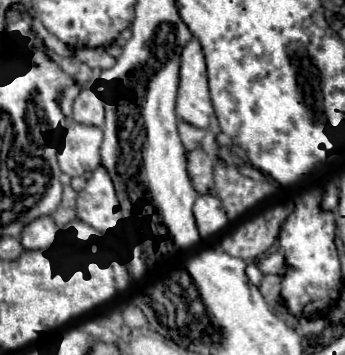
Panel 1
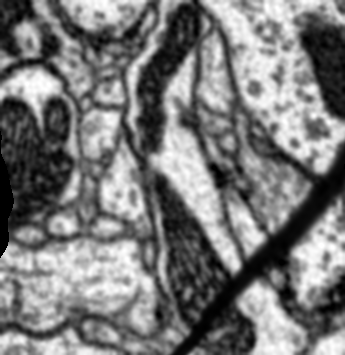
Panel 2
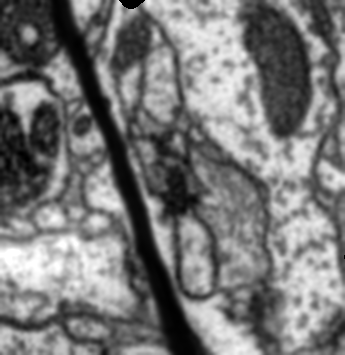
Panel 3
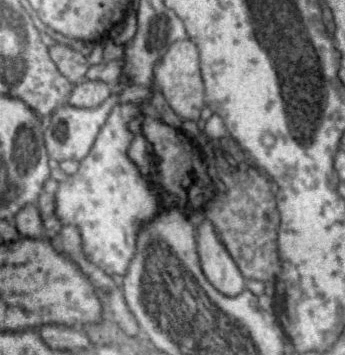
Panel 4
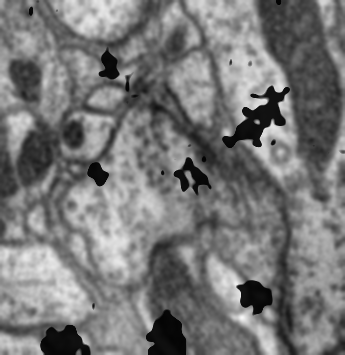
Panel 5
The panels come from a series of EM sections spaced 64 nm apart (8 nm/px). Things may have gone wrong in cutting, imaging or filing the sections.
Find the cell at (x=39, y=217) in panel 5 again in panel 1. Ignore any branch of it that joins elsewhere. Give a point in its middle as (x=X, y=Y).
(x=43, y=232)

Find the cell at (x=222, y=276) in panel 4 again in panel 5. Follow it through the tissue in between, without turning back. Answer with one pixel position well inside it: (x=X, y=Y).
(x=224, y=282)

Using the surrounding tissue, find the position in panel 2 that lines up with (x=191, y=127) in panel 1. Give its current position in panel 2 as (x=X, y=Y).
(x=213, y=113)

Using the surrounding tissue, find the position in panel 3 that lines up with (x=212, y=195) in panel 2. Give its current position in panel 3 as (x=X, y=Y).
(x=154, y=200)

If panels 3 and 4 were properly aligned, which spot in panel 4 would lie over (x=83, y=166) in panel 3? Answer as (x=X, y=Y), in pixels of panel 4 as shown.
(x=62, y=172)

